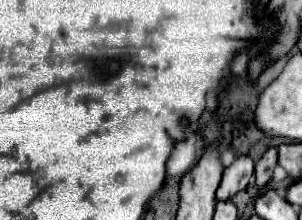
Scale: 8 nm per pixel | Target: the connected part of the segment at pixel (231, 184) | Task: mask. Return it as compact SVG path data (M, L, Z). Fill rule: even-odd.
M248 155L236 157L234 163L230 167L226 167L222 173L222 183L216 191L216 199L226 201L232 195L236 195L238 191L246 189L252 173L254 173L254 161Z

